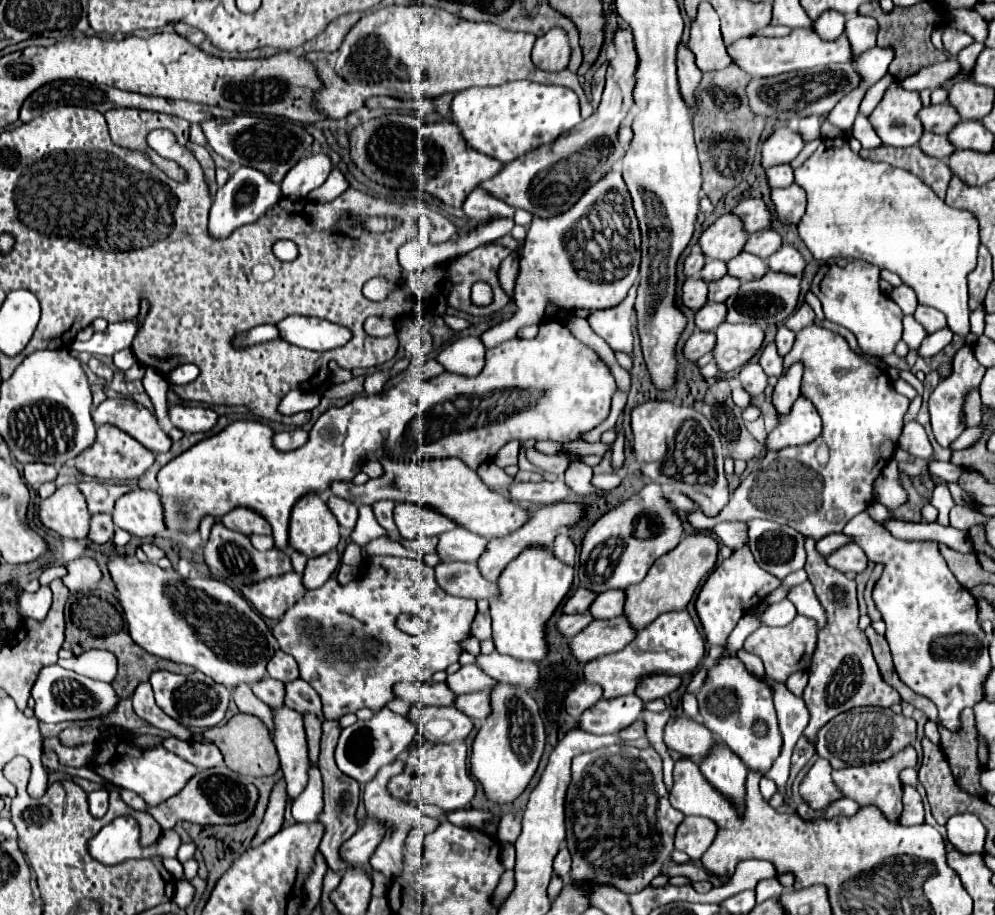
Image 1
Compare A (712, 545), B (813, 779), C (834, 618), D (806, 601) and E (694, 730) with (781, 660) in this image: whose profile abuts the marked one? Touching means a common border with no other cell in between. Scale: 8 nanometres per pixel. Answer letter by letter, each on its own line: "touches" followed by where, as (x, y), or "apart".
A: apart
B: apart
C: touches (814, 650)
D: touches (810, 617)
E: apart

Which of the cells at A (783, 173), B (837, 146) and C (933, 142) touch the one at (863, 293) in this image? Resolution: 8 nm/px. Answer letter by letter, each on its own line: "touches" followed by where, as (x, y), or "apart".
A: apart
B: touches (866, 261)
C: apart

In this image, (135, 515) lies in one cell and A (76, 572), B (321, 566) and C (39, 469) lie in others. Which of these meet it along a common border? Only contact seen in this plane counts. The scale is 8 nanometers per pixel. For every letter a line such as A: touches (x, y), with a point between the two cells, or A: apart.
A: apart
B: apart
C: apart

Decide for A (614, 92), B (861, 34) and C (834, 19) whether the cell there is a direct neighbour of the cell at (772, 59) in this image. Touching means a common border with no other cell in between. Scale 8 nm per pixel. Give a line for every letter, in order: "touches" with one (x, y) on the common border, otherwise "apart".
A: apart
B: touches (850, 46)
C: touches (823, 37)

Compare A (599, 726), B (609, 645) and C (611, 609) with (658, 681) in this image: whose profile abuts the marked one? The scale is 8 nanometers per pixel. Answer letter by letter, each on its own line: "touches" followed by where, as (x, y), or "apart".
A: touches (640, 698)
B: apart
C: apart

